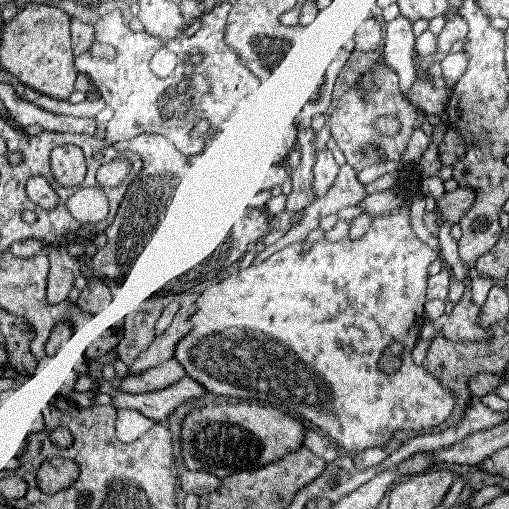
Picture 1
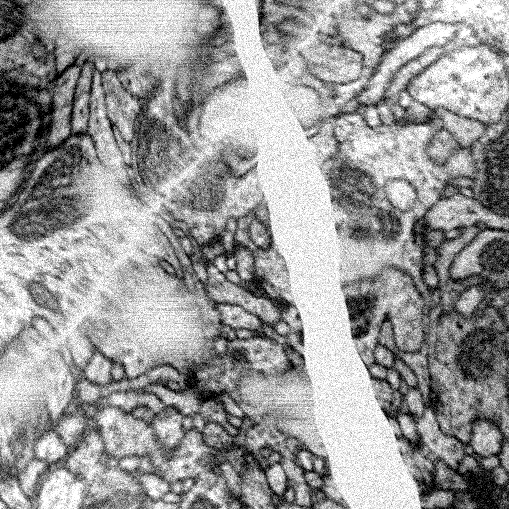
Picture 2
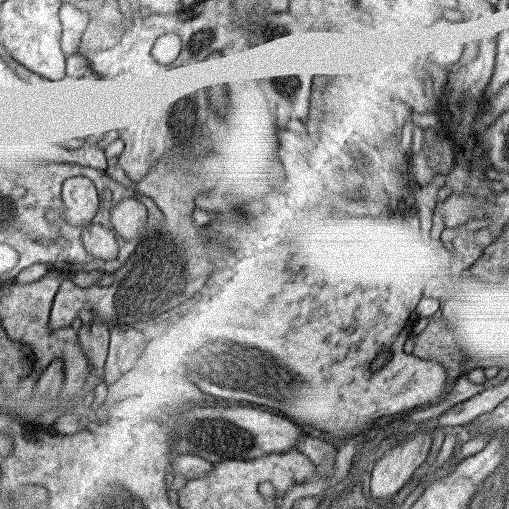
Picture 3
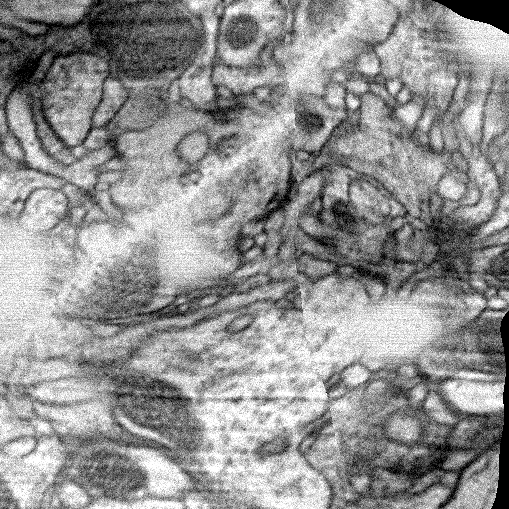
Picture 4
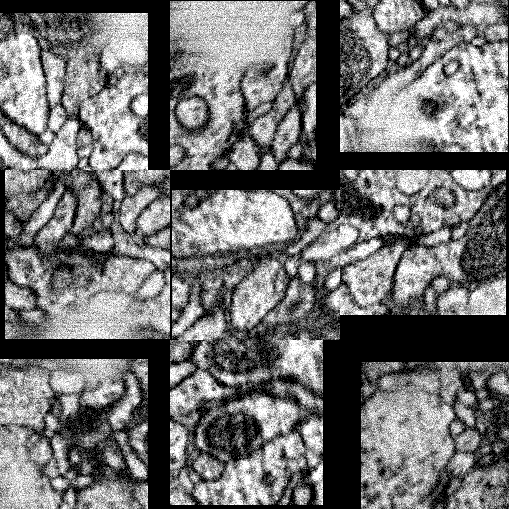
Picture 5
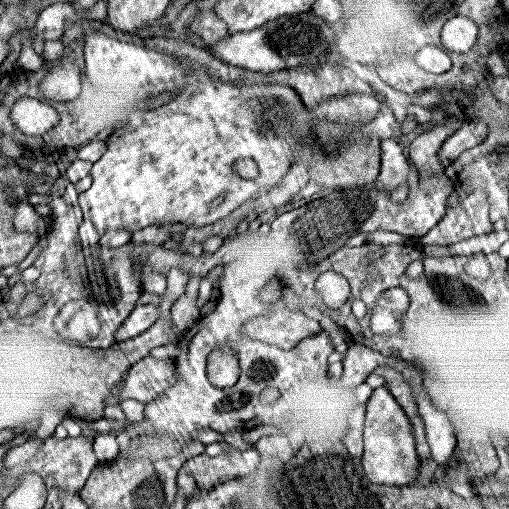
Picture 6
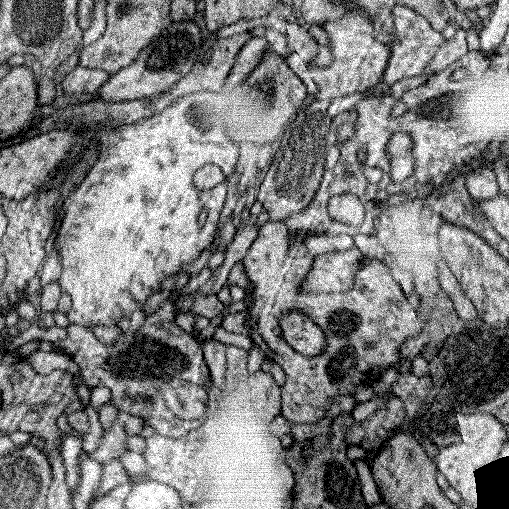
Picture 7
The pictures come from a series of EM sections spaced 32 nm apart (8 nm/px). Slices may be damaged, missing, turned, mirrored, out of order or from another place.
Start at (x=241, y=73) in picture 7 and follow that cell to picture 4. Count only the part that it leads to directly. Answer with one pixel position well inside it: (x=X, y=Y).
(x=74, y=391)

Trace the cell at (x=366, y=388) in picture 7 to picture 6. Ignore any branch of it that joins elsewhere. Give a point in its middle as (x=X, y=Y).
(x=234, y=437)

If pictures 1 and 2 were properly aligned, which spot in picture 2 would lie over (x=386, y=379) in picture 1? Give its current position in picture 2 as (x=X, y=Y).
(x=26, y=285)

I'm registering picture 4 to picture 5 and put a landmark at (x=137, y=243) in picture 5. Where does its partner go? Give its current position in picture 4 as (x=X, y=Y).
(x=28, y=406)

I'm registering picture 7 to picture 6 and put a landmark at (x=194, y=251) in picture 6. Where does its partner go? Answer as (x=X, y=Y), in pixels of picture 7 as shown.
(x=205, y=278)

